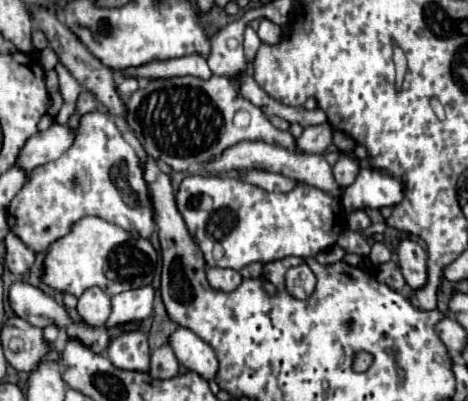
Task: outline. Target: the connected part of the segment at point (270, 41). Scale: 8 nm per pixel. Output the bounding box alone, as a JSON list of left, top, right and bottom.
[257,19,283,45]

